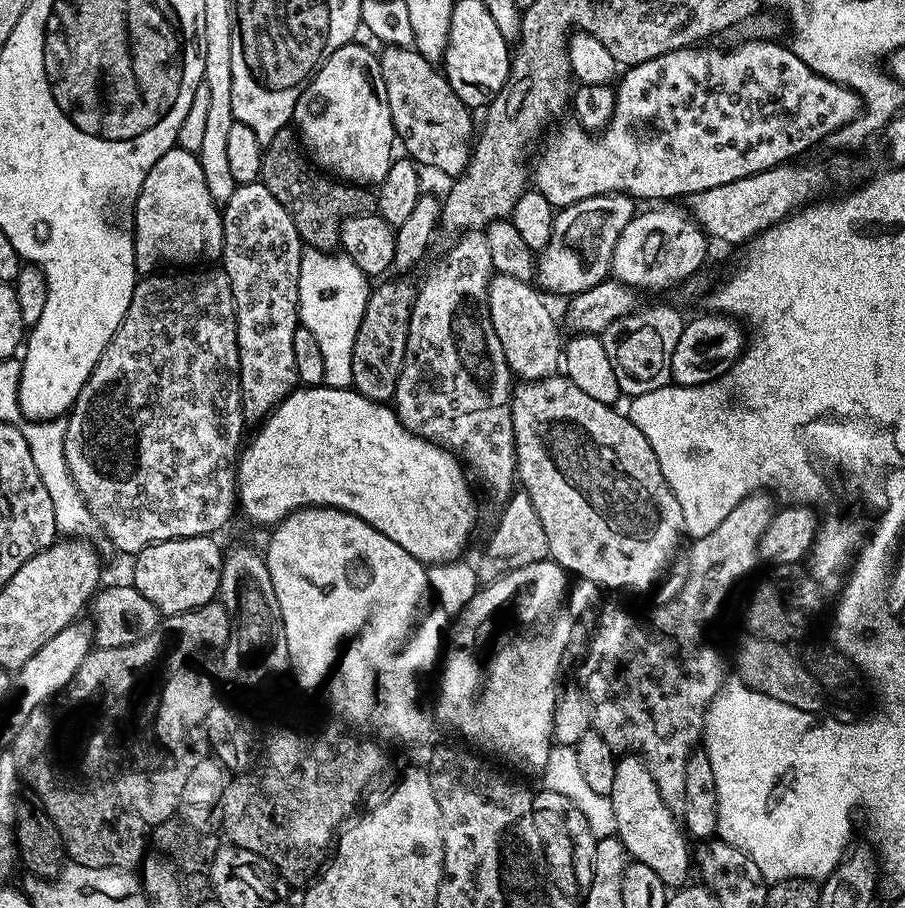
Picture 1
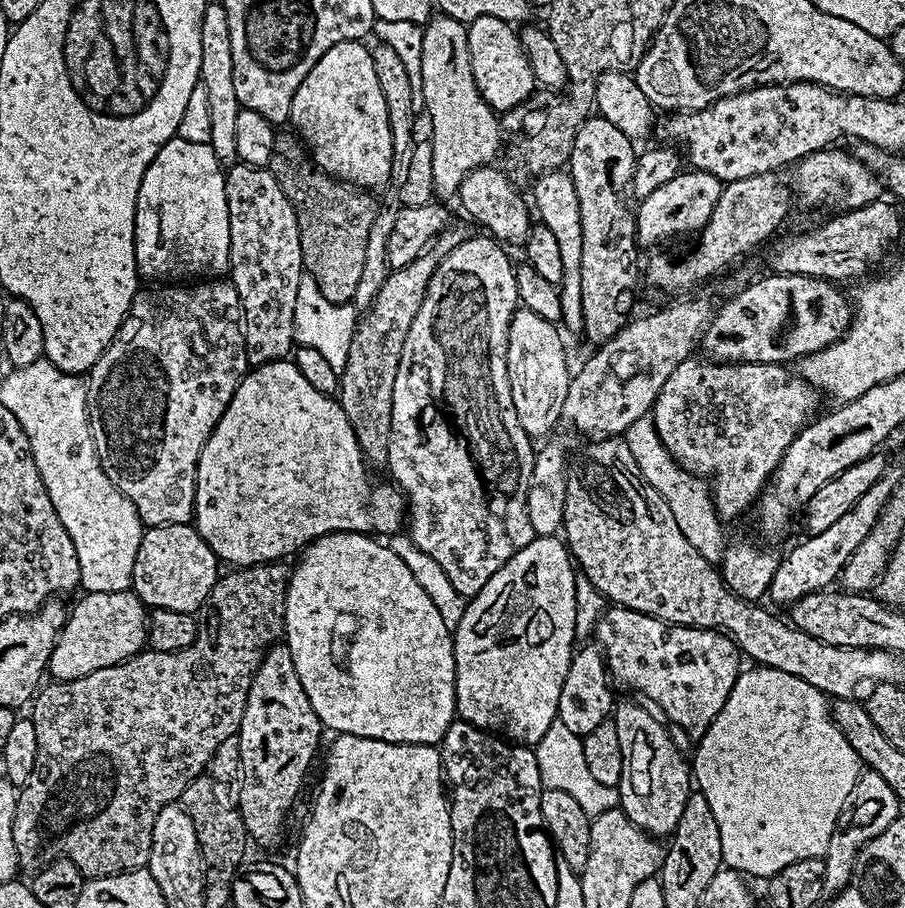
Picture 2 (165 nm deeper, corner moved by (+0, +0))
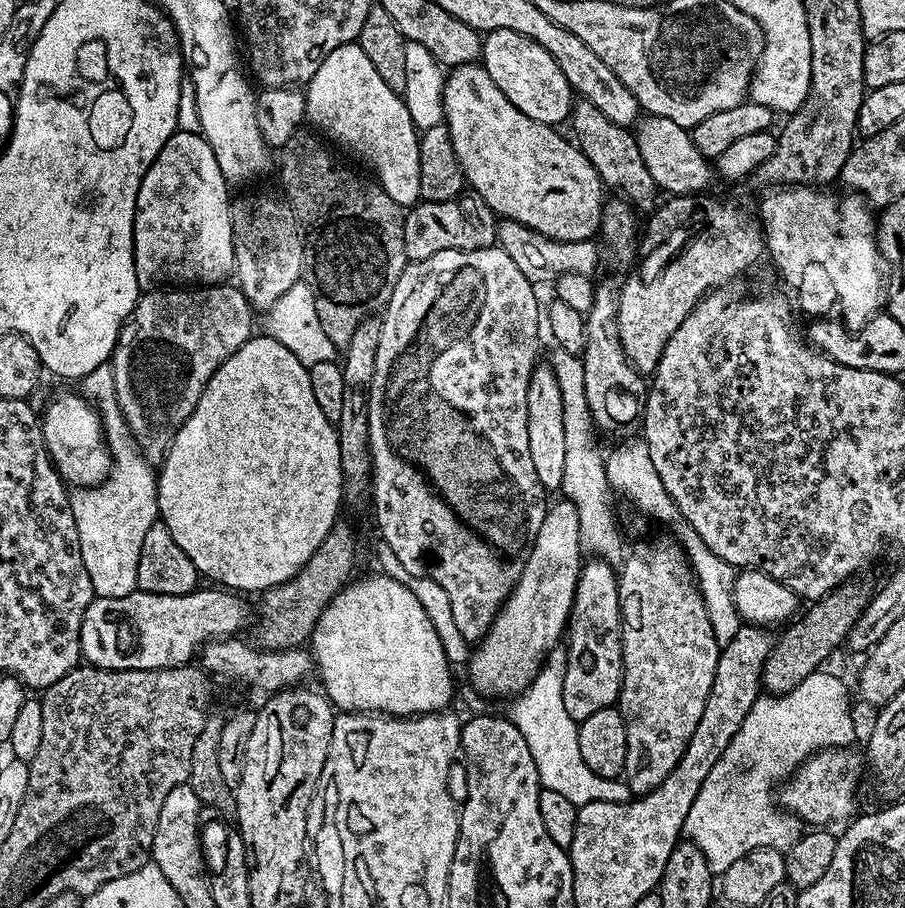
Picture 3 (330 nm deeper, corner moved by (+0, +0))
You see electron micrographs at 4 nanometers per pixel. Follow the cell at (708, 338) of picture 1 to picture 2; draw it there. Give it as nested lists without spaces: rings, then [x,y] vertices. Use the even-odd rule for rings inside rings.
[[[771,274],[753,282],[749,288],[732,296],[720,309],[715,309],[709,319],[708,327],[698,341],[698,348],[707,359],[726,364],[783,364],[820,352],[843,340],[854,319],[854,308],[839,292],[835,283],[826,280],[815,280],[813,276],[782,276]]]

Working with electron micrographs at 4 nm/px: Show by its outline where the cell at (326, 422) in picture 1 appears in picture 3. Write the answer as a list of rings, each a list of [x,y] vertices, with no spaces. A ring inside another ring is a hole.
[[[267,334],[253,335],[251,340],[238,350],[234,350],[234,354],[230,354],[230,358],[226,358],[226,362],[218,366],[218,370],[214,370],[210,382],[206,382],[206,390],[202,390],[202,398],[198,398],[198,406],[194,406],[190,418],[182,422],[174,442],[164,456],[164,463],[159,465],[156,481],[159,519],[166,526],[166,530],[170,530],[170,538],[174,538],[178,546],[182,546],[186,558],[194,562],[201,577],[209,576],[212,579],[209,581],[240,594],[249,594],[248,592],[263,594],[269,588],[285,584],[290,578],[294,578],[294,574],[298,574],[302,566],[310,562],[318,546],[322,546],[326,534],[330,534],[332,527],[338,523],[339,516],[336,515],[340,512],[343,495],[344,475],[338,450],[336,425],[328,420],[326,414],[322,414],[321,408],[318,407],[314,390],[310,386],[310,374],[304,363],[294,354],[290,354],[290,350],[282,346],[282,342]]]

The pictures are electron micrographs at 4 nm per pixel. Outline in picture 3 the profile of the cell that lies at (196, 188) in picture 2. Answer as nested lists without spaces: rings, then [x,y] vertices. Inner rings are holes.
[[[194,132],[172,133],[158,158],[146,170],[136,199],[136,220],[132,224],[132,253],[141,289],[153,286],[207,286],[227,281],[233,275],[236,259],[232,241],[232,210],[229,181],[218,170],[218,158],[203,136]]]

